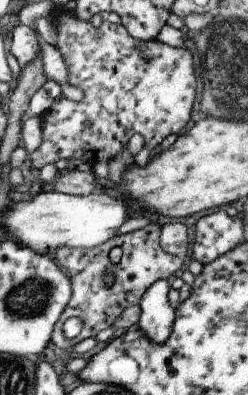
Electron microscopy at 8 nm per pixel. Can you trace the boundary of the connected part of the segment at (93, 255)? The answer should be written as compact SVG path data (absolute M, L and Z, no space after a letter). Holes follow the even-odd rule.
M148 224L142 229L113 236L104 244L92 248L60 247L55 250L55 262L67 274L72 285L72 294L64 312L60 315L61 322L55 324L52 342L65 350L87 337L95 337L99 331L109 329L123 310L140 303L145 290L157 280L168 280L181 272L187 259L168 254L160 244L160 225ZM113 247L121 247L122 257L119 263L109 260L109 251ZM114 275L112 284L106 284L106 276ZM69 317L79 317L82 330L72 339L63 334L63 321Z

